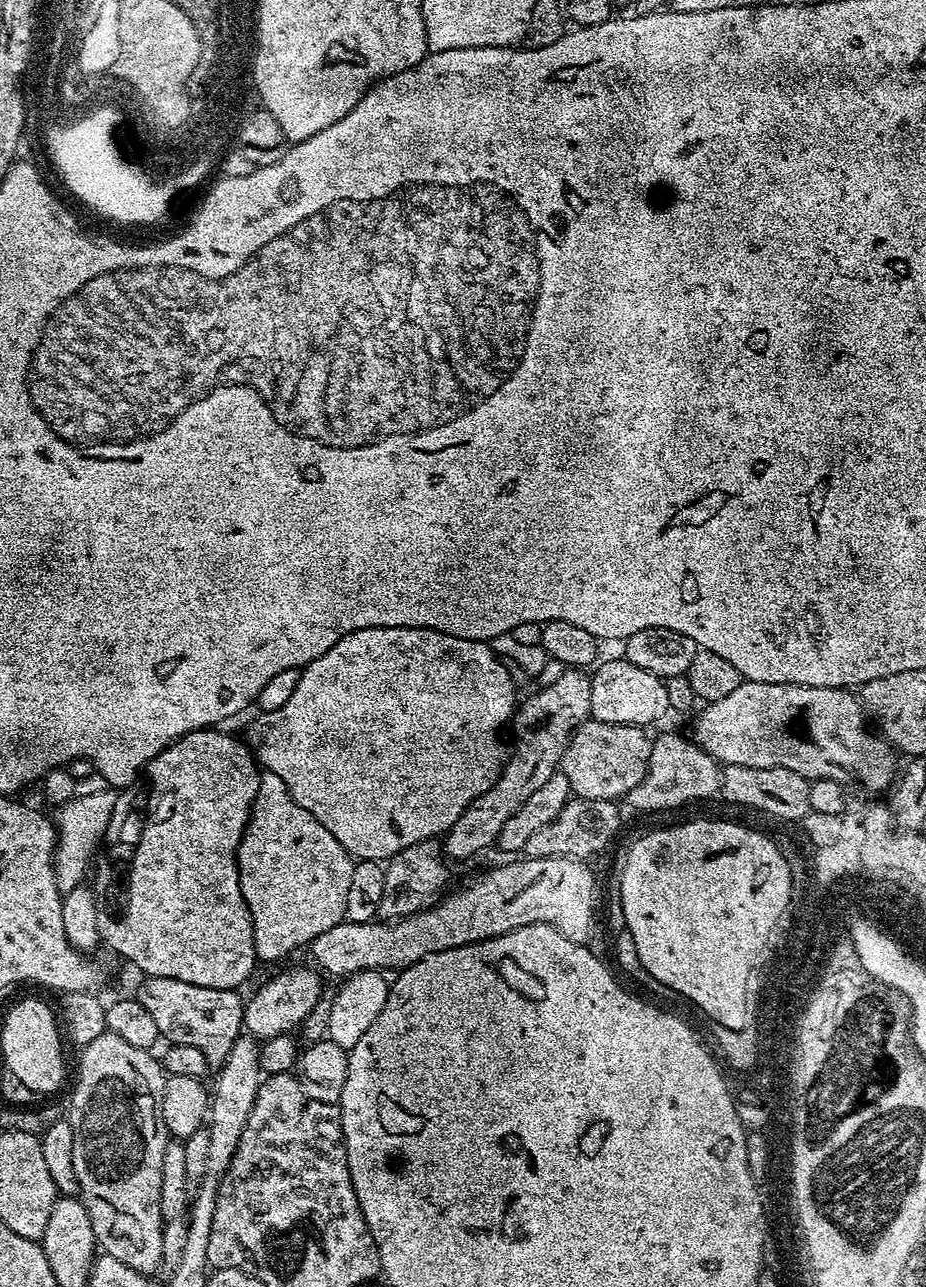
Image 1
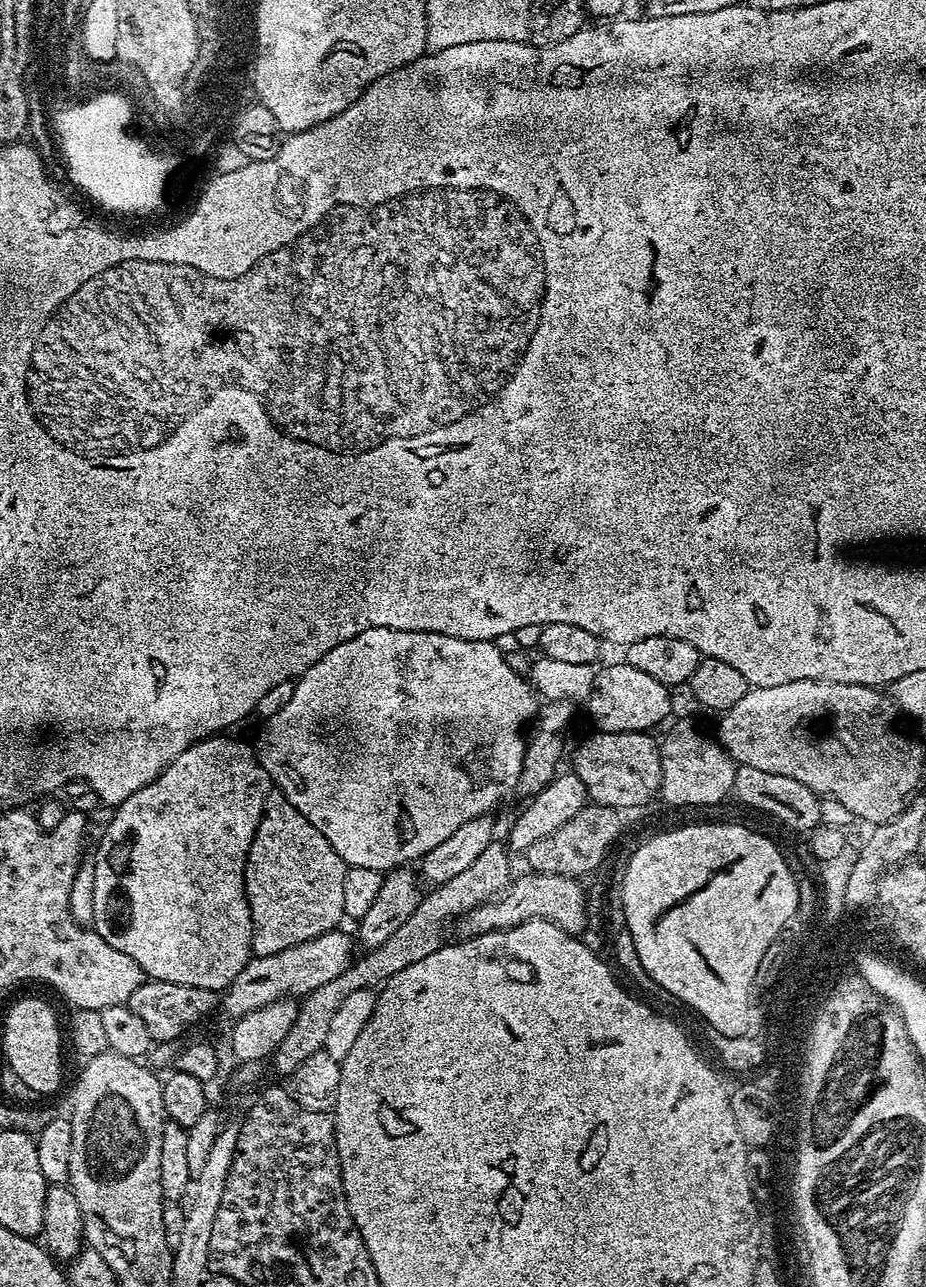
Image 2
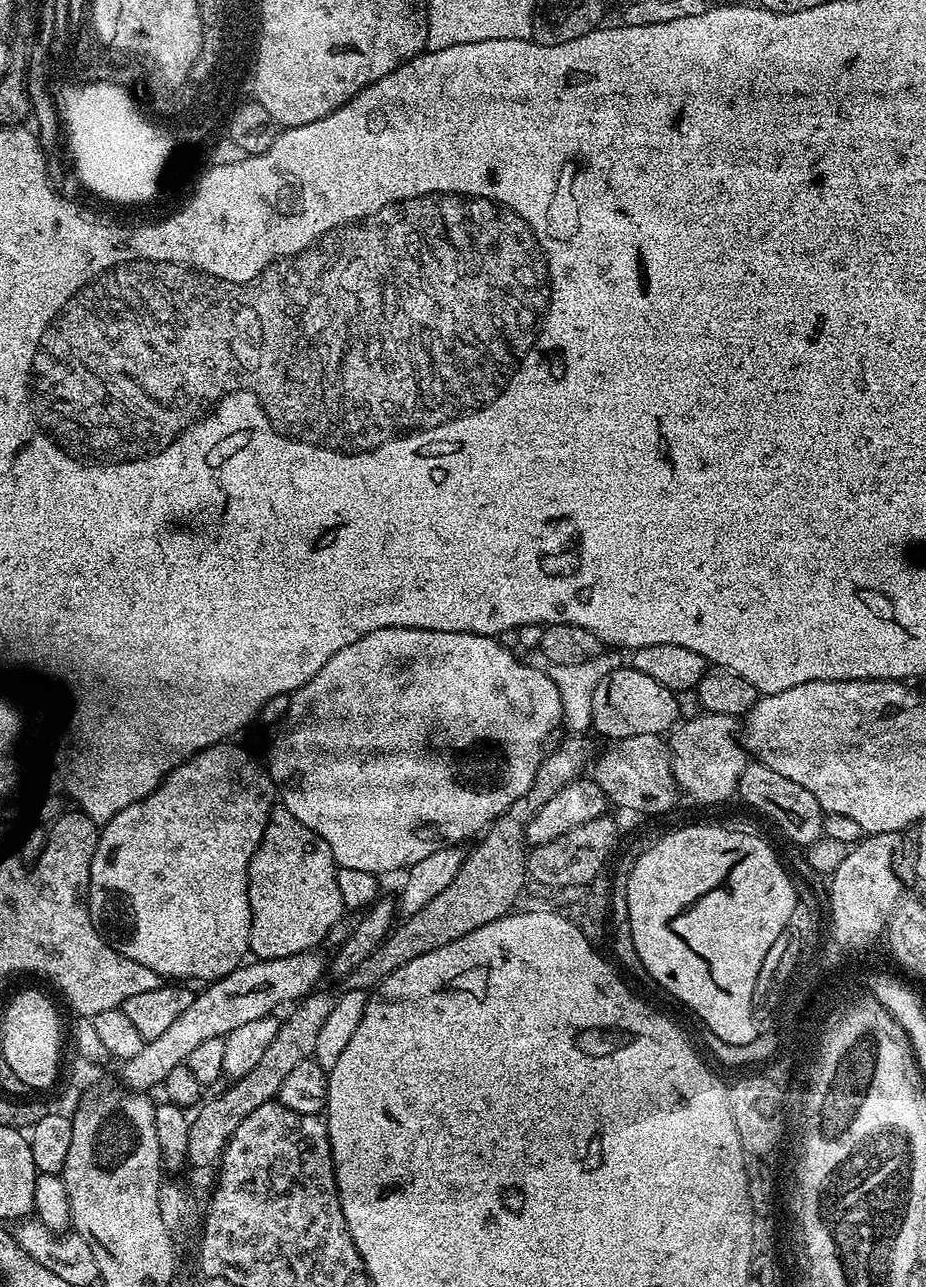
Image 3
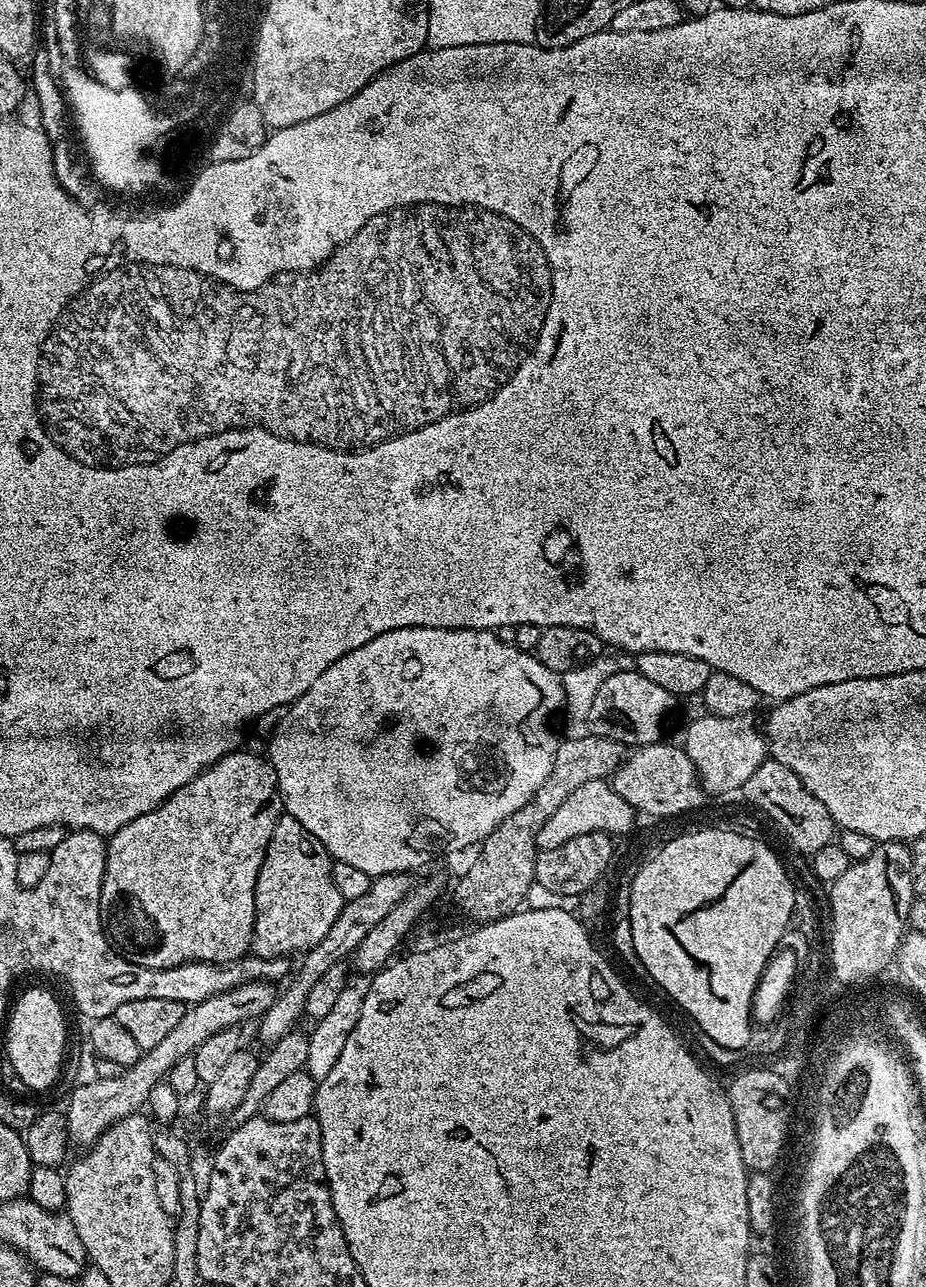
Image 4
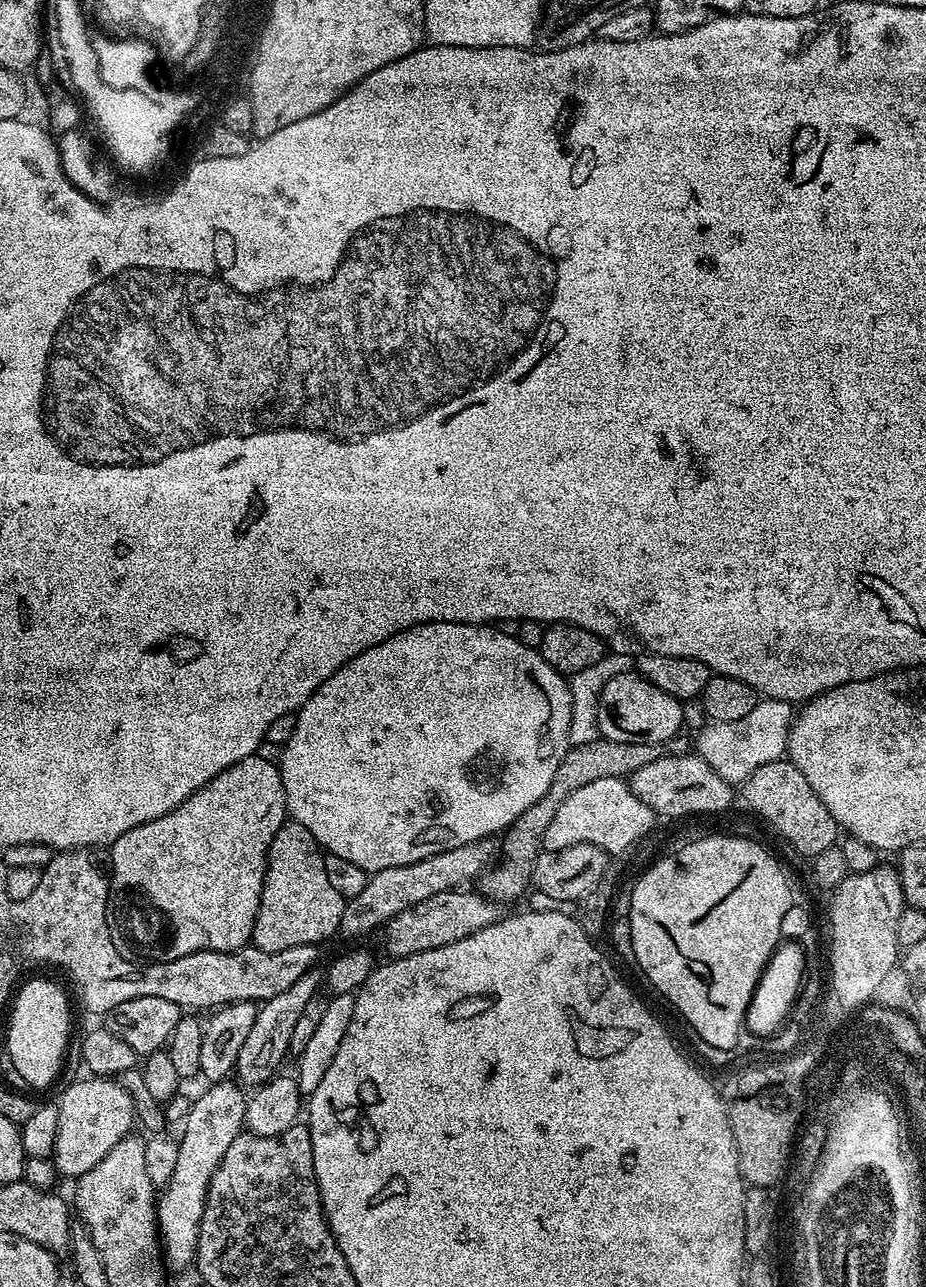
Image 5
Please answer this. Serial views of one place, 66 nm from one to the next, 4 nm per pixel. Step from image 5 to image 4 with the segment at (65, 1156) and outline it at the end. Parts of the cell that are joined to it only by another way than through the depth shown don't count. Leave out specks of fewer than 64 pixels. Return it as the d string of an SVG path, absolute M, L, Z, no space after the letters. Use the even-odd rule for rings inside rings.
M251 980L245 984L239 984L225 992L214 994L202 1002L185 1007L182 1019L178 1026L158 1042L158 1046L141 1051L138 1062L134 1062L126 1068L122 1078L97 1079L92 1078L89 1084L80 1084L72 1092L68 1100L66 1115L68 1117L68 1139L73 1145L84 1144L91 1146L96 1139L119 1120L125 1120L127 1116L135 1116L148 1103L150 1090L161 1083L183 1056L192 1056L210 1034L218 1034L223 1028L244 1026L247 1020L255 1021L264 1015L266 1010L276 1000L278 991L275 983L266 980Z

